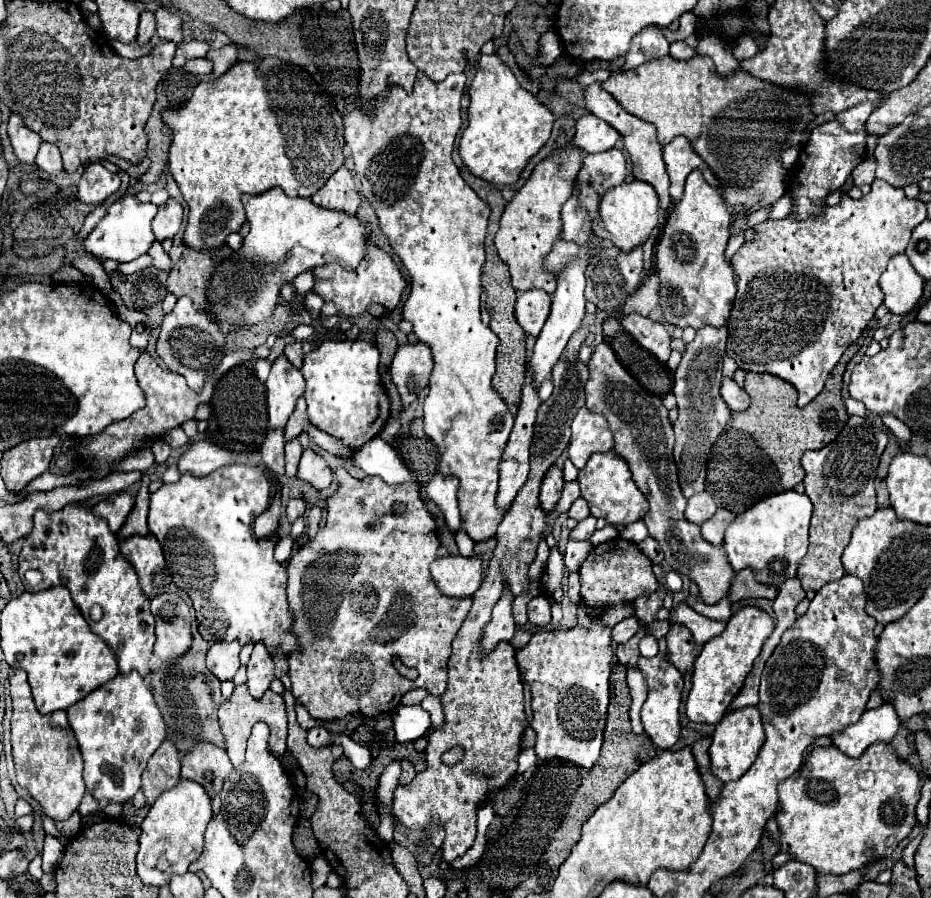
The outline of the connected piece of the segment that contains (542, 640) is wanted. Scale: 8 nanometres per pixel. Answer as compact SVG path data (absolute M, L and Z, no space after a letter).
M603 623L537 631L527 647L517 653L517 665L523 669L533 695L531 729L537 735L533 749L541 761L565 759L583 769L591 769L595 765L603 743L609 705L611 661L611 629Z

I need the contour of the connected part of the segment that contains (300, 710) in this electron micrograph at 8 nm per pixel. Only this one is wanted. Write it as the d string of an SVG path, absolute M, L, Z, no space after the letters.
M299 703L295 705L296 718L298 724L305 730L309 730L313 727L323 726L323 722L315 721L308 711Z

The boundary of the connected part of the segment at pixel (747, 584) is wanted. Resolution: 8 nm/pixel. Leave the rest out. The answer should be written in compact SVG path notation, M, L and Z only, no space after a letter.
M743 569L737 573L733 579L731 591L729 591L729 601L737 603L741 599L751 599L751 597L763 597L763 599L775 599L777 591L775 587L765 587L753 577L751 569Z

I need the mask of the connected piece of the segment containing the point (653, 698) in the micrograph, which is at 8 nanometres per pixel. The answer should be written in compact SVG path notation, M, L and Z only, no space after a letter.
M661 639L661 651L659 655L647 659L647 657L639 657L637 659L637 667L643 671L647 685L649 685L649 695L647 701L641 709L641 723L645 733L651 737L651 741L655 743L655 747L659 749L669 749L673 747L679 737L681 737L681 725L679 725L679 705L681 705L681 691L683 691L683 677L679 673L679 669L669 663L665 657L665 641Z

